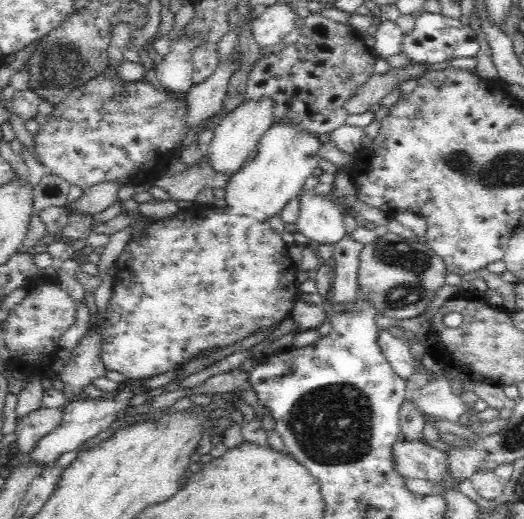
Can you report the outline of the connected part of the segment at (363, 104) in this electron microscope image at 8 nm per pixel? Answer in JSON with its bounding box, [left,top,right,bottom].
[343,63,423,115]

